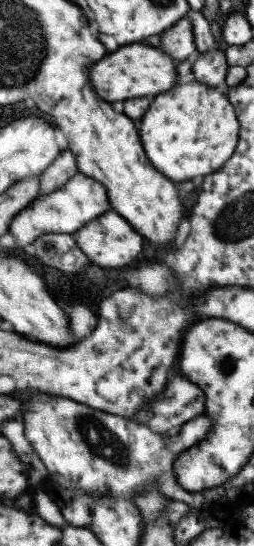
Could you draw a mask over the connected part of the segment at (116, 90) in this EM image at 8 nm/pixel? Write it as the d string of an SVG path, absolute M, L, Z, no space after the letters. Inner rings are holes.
M127 45L119 51L107 55L91 69L91 81L95 83L95 89L103 99L107 101L125 101L135 97L149 97L149 95L161 95L171 91L177 85L177 65L175 59L155 47L147 45Z

